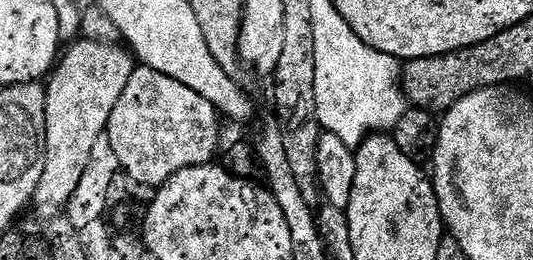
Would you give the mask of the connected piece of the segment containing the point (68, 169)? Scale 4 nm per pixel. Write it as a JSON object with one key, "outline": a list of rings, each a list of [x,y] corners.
{"outline":[[[79,39],[68,49],[58,58],[46,82],[45,163],[33,198],[35,205],[48,205],[51,211],[58,210],[58,205],[66,206],[77,189],[89,165],[89,155],[93,155],[97,139],[106,134],[109,115],[113,115],[121,91],[125,91],[129,75],[137,67],[131,50],[119,43],[106,45]]]}

